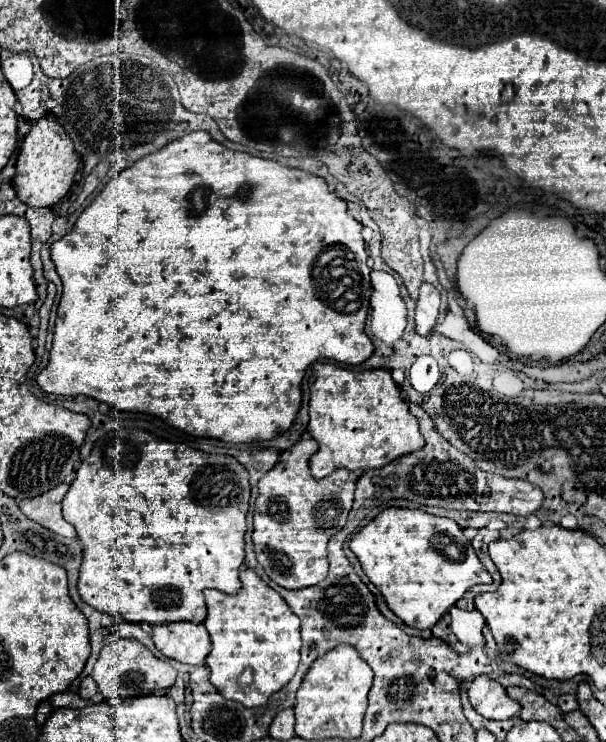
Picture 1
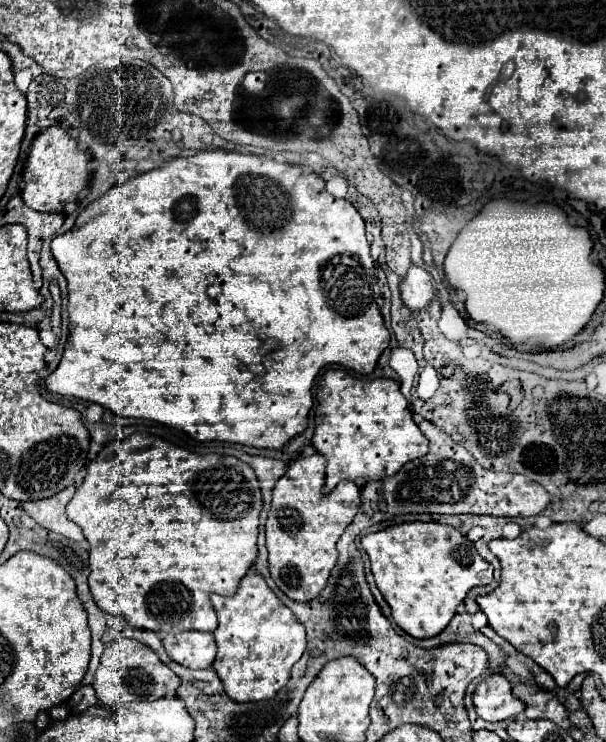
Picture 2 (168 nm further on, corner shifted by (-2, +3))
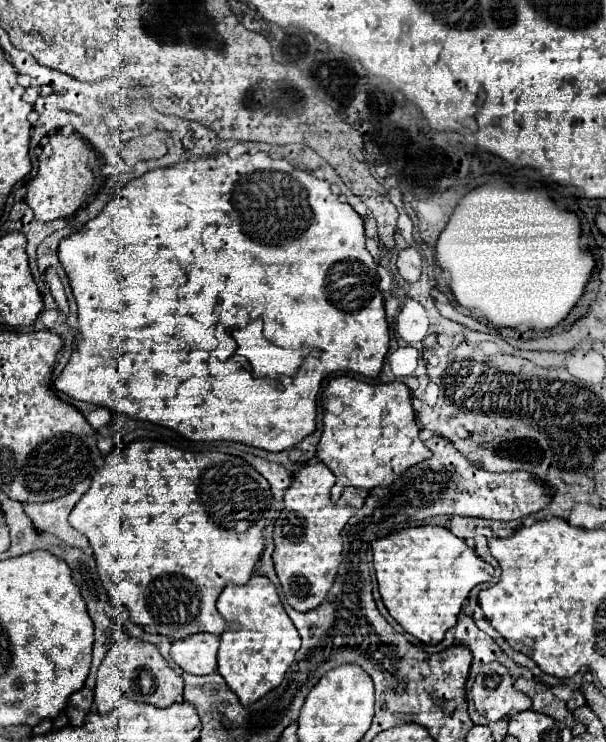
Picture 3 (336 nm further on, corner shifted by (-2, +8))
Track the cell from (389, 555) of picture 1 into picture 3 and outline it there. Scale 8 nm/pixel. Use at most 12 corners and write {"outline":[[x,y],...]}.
{"outline":[[441,526],[371,544],[381,600],[423,644],[493,578]]}

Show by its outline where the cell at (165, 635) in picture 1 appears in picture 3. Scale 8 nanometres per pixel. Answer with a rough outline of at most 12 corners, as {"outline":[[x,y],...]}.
{"outline":[[195,634],[173,642],[171,656],[185,672],[217,670],[219,636]]}

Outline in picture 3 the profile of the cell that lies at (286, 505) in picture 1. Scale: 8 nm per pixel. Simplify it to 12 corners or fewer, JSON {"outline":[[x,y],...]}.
{"outline":[[303,466],[273,528],[289,606],[315,610],[341,564],[357,488],[331,504],[335,476]]}

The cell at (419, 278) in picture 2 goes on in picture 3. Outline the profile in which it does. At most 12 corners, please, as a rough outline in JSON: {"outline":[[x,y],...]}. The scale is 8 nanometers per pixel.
{"outline":[[415,248],[397,256],[397,270],[407,282],[421,276],[421,256]]}

